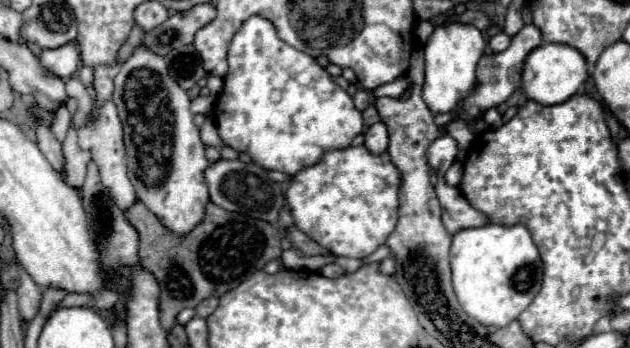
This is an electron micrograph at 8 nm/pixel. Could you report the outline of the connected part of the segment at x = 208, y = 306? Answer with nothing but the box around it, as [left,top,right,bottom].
[195,296,219,318]

